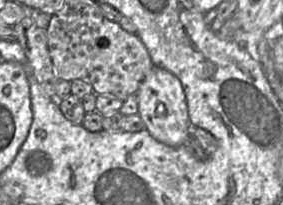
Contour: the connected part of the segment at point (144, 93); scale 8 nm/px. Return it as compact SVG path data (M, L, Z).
M153 66L141 82L137 92L138 115L145 128L157 141L171 147L182 146L192 134L187 101L180 80L168 70Z

